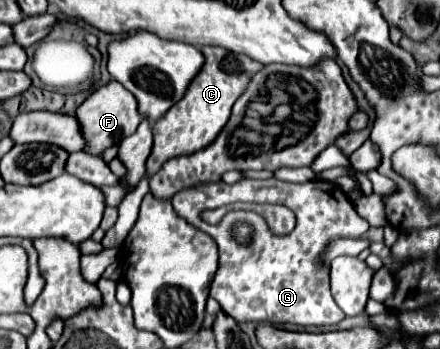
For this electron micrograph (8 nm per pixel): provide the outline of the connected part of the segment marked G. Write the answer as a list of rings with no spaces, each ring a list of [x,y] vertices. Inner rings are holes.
[[[275,177],[241,179],[233,185],[217,181],[197,185],[197,189],[183,189],[171,203],[181,217],[211,235],[219,245],[219,269],[213,279],[213,299],[217,299],[221,309],[239,323],[295,323],[307,327],[337,325],[345,317],[331,297],[329,267],[325,267],[321,259],[323,249],[335,237],[363,237],[369,223],[355,211],[353,203],[337,183],[319,179],[307,183],[285,183]],[[235,201],[285,205],[295,213],[297,225],[289,235],[275,237],[269,229],[257,229],[255,213],[231,211],[219,225],[207,225],[197,217],[197,211],[216,209]],[[235,223],[251,225],[253,235],[249,243],[243,245],[233,239]]]

